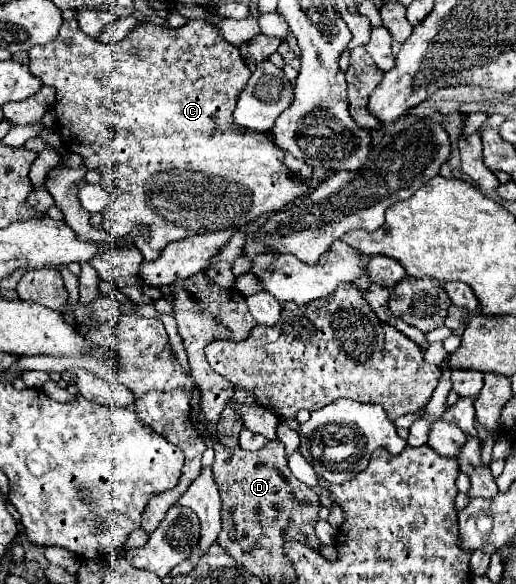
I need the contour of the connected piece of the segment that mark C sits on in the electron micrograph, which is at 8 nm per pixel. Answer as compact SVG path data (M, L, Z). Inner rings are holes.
M69 20L69 22L63 22L57 40L29 50L29 68L31 68L31 74L43 82L43 86L53 86L57 90L57 96L55 96L57 128L63 136L63 142L67 144L67 148L71 152L83 156L87 168L101 170L101 186L111 196L111 204L103 212L102 228L111 234L117 234L117 236L129 236L129 234L133 236L135 228L143 228L143 232L133 236L133 240L135 240L135 246L141 250L143 260L147 260L147 262L157 258L161 254L161 248L165 248L165 244L169 244L171 240L181 240L187 236L217 232L217 230L225 230L225 228L241 228L243 224L253 222L257 216L261 216L265 212L281 210L293 198L305 194L309 188L309 184L289 178L285 164L281 160L277 160L277 148L271 144L271 140L267 140L265 134L249 132L247 128L241 128L237 124L225 124L225 102L223 102L225 94L223 92L233 90L235 82L223 82L223 80L249 78L251 70L247 68L245 60L241 58L239 48L225 42L219 36L219 32L213 26L209 26L205 20L191 20L183 28L163 28L163 26L155 26L155 24L139 24L121 42L115 42L115 44L103 44L95 38L89 38L85 32L81 32L81 28L77 26L77 20ZM199 80L217 80L217 82L195 84Z

